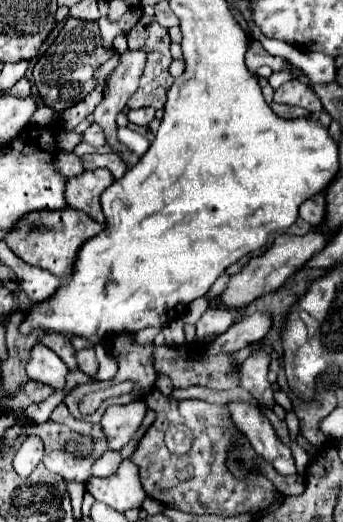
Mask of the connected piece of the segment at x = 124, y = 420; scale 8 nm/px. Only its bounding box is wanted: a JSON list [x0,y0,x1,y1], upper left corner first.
[101,400,147,450]

